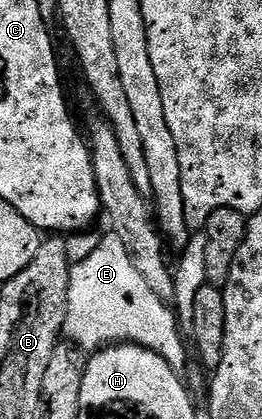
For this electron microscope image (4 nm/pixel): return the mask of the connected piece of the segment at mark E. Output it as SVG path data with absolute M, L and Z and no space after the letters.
M108 231L97 246L81 261L76 261L70 272L69 300L66 301L66 318L62 335L88 352L106 345L130 344L149 348L162 356L171 367L181 370L187 362L186 341L181 333L176 311L153 292L145 276L134 267L121 236Z

